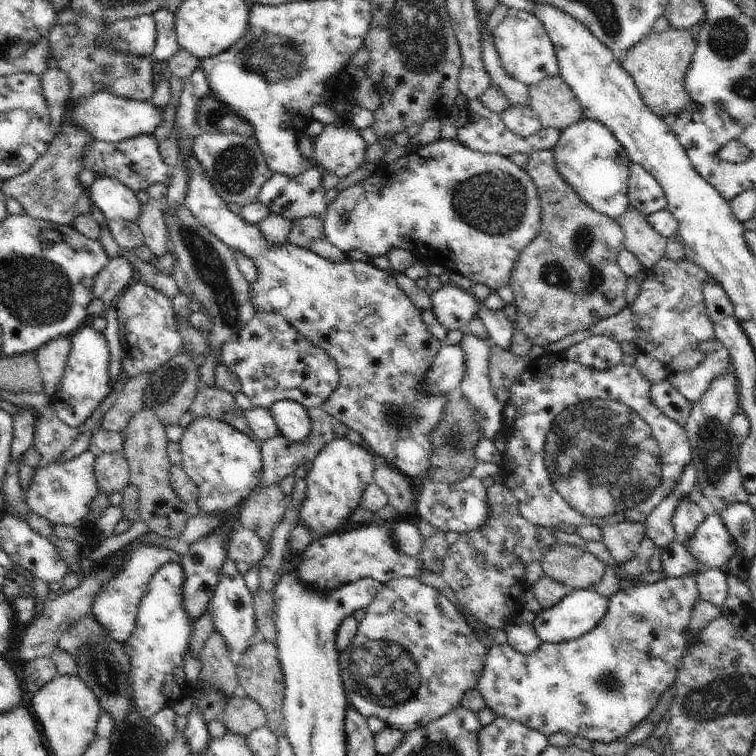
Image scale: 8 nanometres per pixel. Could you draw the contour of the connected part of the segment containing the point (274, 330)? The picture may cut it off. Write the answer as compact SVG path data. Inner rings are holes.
M257 312L242 330L237 331L221 346L220 352L219 360L237 374L241 382L241 392L250 398L254 407L269 410L274 403L286 399L299 402L309 411L320 407L339 385L340 375L334 359L325 350L306 340L297 329L276 313Z

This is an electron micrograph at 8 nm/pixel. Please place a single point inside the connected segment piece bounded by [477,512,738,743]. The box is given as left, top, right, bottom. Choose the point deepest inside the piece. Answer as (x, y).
(600, 686)

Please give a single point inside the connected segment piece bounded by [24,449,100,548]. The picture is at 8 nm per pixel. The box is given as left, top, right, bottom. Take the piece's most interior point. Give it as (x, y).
(61, 492)

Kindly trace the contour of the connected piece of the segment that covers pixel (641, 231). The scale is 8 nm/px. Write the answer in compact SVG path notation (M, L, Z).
M629 206L614 220L623 230L623 248L629 250L643 267L649 270L663 259L668 239L648 224L647 215Z

